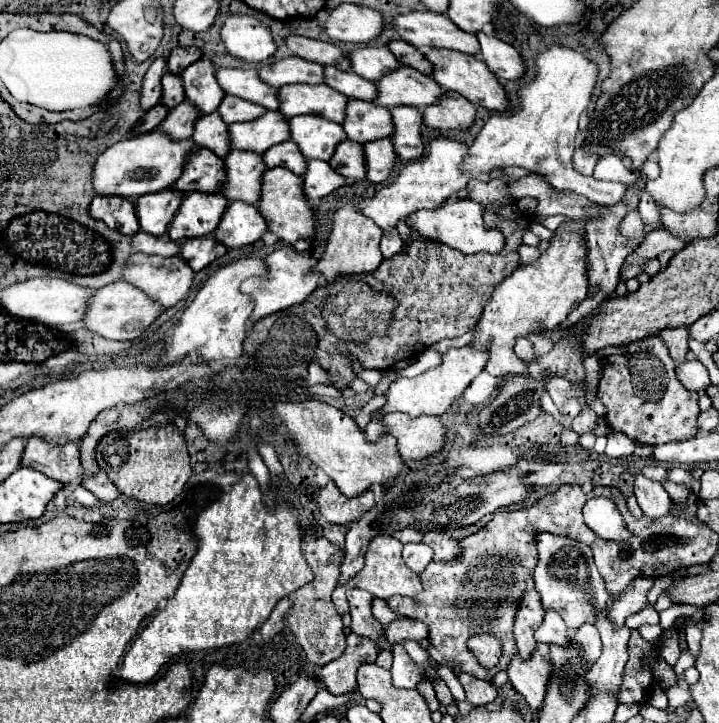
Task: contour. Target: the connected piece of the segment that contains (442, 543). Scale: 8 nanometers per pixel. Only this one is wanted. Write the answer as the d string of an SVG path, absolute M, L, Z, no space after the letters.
M427 531L423 537L423 543L427 543L433 549L435 561L451 561L461 553L459 539L449 537L443 531Z

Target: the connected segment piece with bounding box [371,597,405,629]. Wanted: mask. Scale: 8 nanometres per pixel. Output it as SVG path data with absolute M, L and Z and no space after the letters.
M375 597L373 603L371 603L371 611L373 611L373 619L375 619L383 629L385 629L389 623L397 621L397 619L405 619L403 615L391 611L385 599L377 599L377 597Z

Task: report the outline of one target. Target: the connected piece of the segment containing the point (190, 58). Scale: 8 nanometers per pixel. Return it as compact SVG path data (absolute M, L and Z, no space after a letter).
M179 47L179 49L173 49L171 55L167 57L167 69L173 73L173 75L179 75L183 69L187 69L191 63L199 61L201 59L201 51L197 51L195 47Z

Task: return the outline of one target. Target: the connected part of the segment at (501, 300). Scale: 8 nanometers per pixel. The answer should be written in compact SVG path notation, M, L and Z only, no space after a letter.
M569 219L559 225L555 237L549 241L547 251L543 251L537 261L517 267L503 283L495 287L491 301L485 305L485 313L477 323L477 333L472 342L477 349L484 350L491 338L487 373L493 377L525 371L523 361L513 353L515 339L533 335L535 331L559 327L569 315L573 303L577 303L577 299L585 299L585 223L585 219Z

